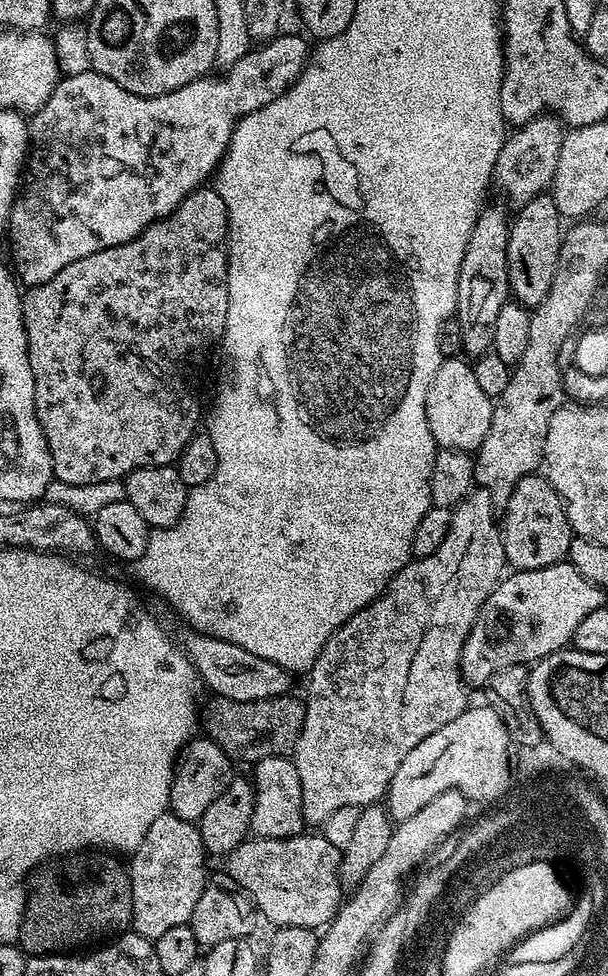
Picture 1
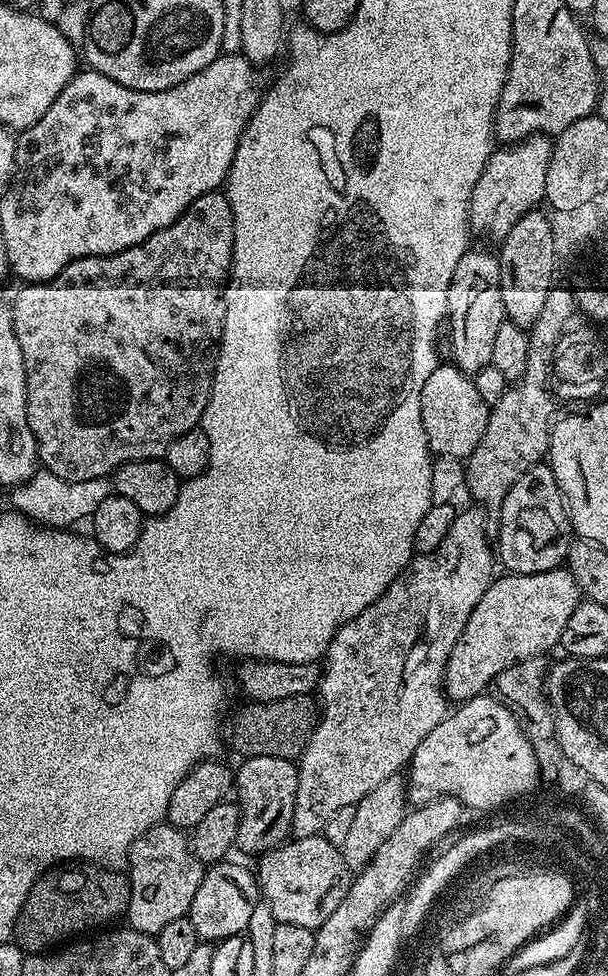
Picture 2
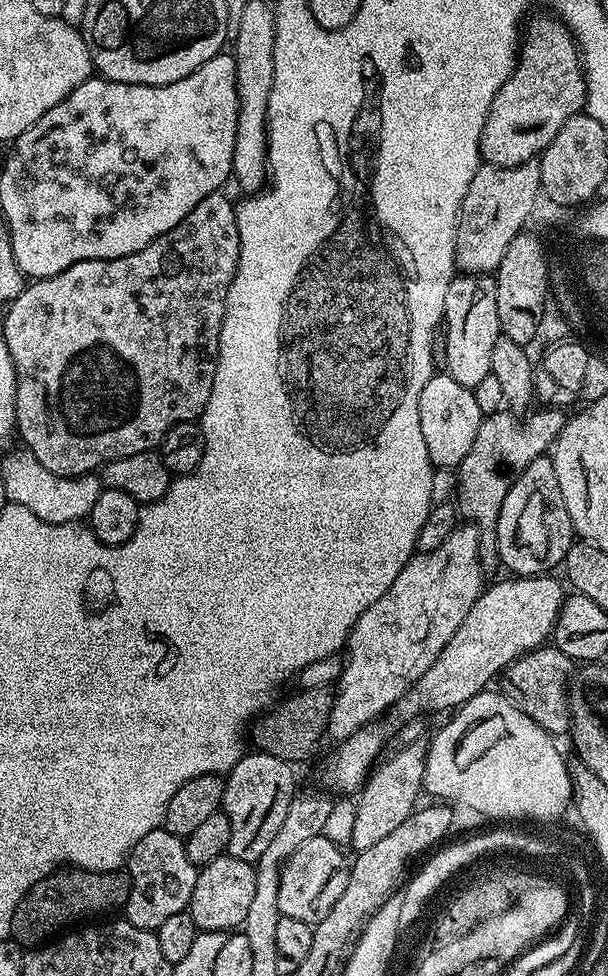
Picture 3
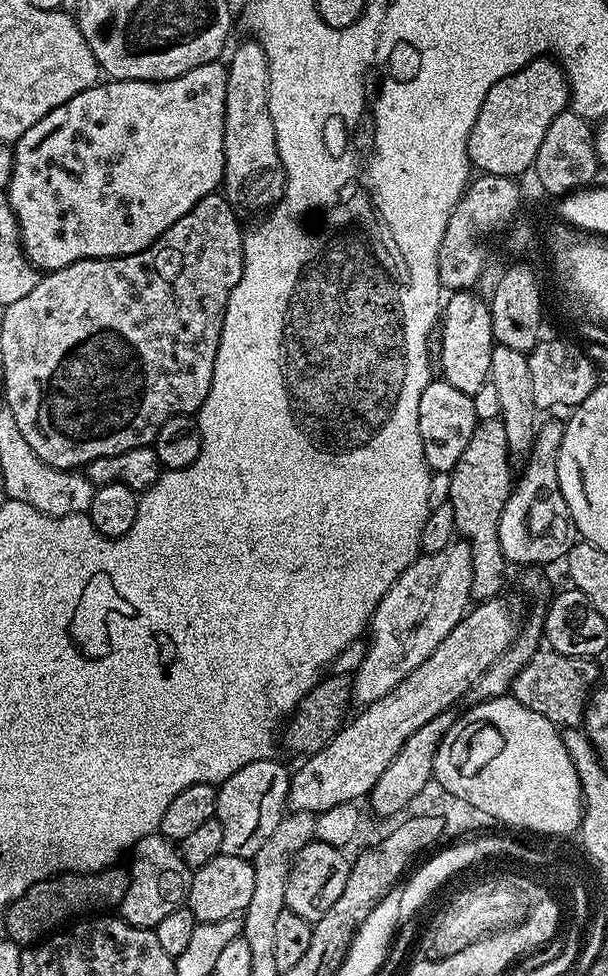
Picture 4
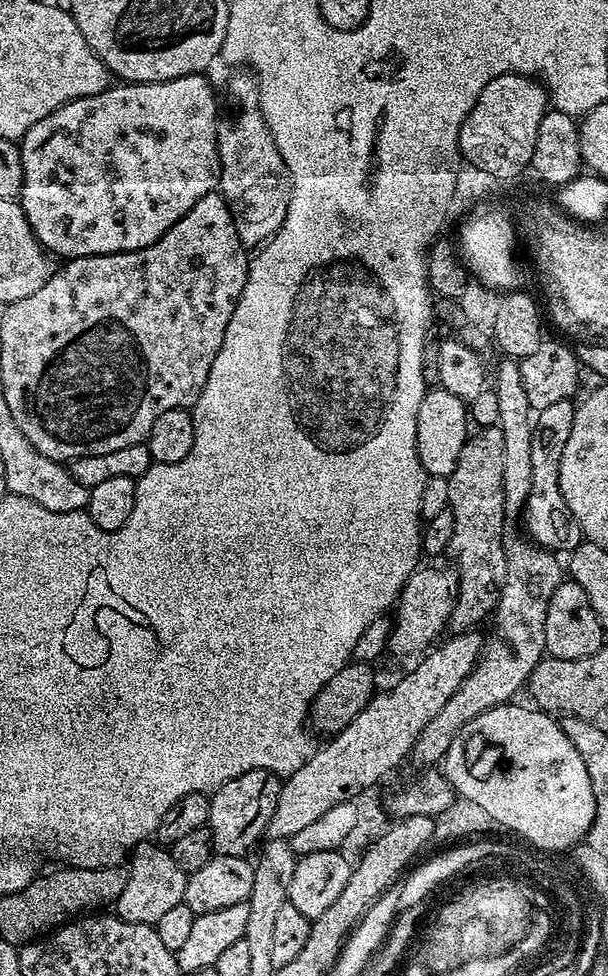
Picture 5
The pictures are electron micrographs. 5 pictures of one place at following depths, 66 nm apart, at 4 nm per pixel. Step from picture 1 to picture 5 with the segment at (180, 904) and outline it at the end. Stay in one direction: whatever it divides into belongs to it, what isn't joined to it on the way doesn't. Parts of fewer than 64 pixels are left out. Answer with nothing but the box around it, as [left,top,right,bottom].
[115,842,188,925]

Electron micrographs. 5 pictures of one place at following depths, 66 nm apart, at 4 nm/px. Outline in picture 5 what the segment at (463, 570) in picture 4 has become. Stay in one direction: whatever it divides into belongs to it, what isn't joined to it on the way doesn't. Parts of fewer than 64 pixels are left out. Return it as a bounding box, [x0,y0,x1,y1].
[388,566,458,657]

